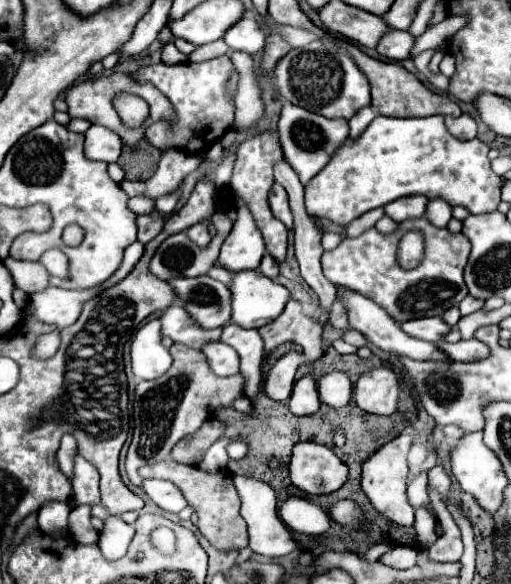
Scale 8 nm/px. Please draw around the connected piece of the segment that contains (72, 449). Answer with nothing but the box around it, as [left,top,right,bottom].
[57,434,77,478]

